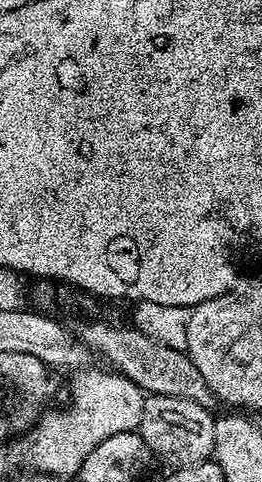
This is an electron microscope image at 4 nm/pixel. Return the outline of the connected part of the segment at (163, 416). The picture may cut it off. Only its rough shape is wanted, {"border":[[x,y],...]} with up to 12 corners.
{"border":[[144,398],[137,432],[170,465],[207,462],[215,416],[196,401]]}

